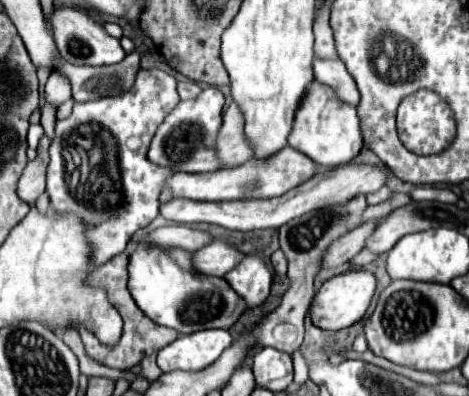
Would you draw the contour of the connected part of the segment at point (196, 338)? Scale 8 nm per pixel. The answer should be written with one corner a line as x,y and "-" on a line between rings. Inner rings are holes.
205,329
181,335
157,353
157,365
163,373
177,369
199,371
217,361
231,343
233,337
225,329

